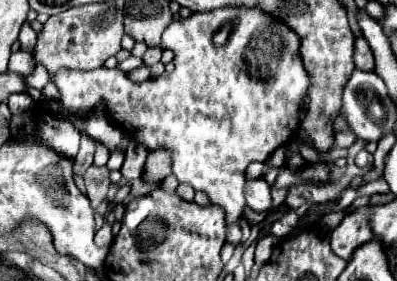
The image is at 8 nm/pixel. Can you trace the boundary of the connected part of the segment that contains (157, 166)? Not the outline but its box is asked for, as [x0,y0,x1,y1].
[143,147,171,181]

